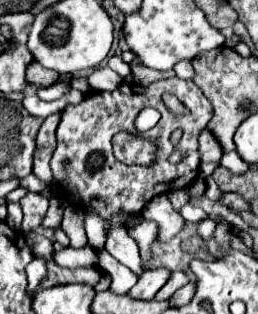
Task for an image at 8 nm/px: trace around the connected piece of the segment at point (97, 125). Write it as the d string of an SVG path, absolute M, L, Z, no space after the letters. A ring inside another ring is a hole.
M176 77L176 87L172 91L182 101L182 105L186 109L190 109L190 113L174 115L162 103L162 93L164 93L164 87L168 87L168 85L166 85L166 81L160 81L160 83L152 83L148 87L140 87L136 83L122 83L114 91L92 91L90 95L86 95L82 99L80 105L70 105L62 111L62 119L58 125L58 147L50 161L52 173L58 181L64 181L64 183L70 181L68 187L62 183L64 193L68 193L70 187L78 187L78 203L84 209L90 209L90 211L98 213L100 217L104 217L106 229L108 229L108 221L110 221L112 213L122 213L126 219L130 219L130 217L138 215L152 197L156 197L160 193L168 193L172 189L184 189L198 177L198 167L200 167L198 135L206 129L208 121L212 119L212 105L192 81L184 81L184 79ZM146 105L158 109L162 115L162 119L150 131L144 133L144 135L152 135L152 139L158 141L160 155L158 155L158 161L154 163L154 167L138 167L138 165L130 167L130 165L116 161L112 147L110 147L110 139L118 131L132 133L134 119ZM178 127L184 131L182 141L180 141L180 151L186 153L186 159L178 165L172 165L168 161L168 157L172 155L176 145L172 145L170 135Z

